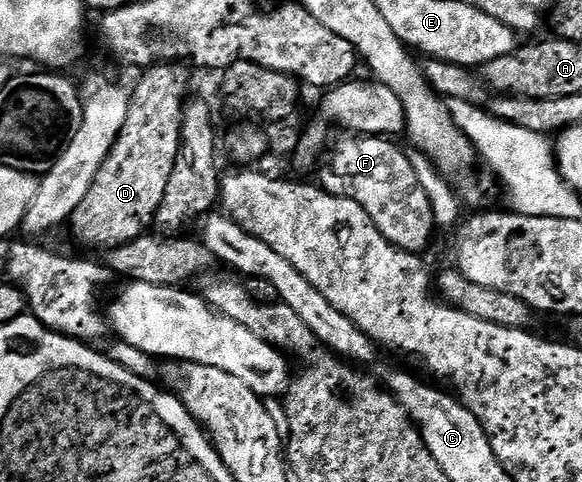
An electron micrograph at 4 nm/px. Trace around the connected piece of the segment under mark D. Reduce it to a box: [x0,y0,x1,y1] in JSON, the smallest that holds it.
[72,64,190,252]

